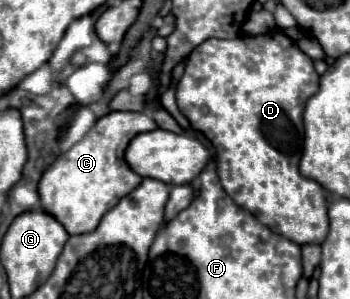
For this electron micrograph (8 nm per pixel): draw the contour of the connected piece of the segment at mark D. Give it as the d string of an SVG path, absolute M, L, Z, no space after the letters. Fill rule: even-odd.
M279 29L275 33L257 35L257 37L245 35L245 37L235 37L235 39L207 39L197 49L193 49L193 53L189 55L189 61L185 65L185 73L183 73L183 77L181 77L179 85L177 85L177 107L189 119L191 127L195 131L201 131L213 143L213 147L217 151L217 175L219 175L221 185L227 191L227 195L231 195L231 199L235 199L237 205L251 211L263 225L271 227L271 231L291 239L297 245L307 245L307 243L321 245L323 239L327 237L327 231L329 231L327 201L325 201L325 195L323 195L323 187L317 181L305 179L299 173L299 159L301 159L301 149L303 149L303 107L305 107L307 99L311 95L315 95L317 89L319 89L319 75L317 75L317 71L313 67L313 61L297 47L295 41L291 41Z

